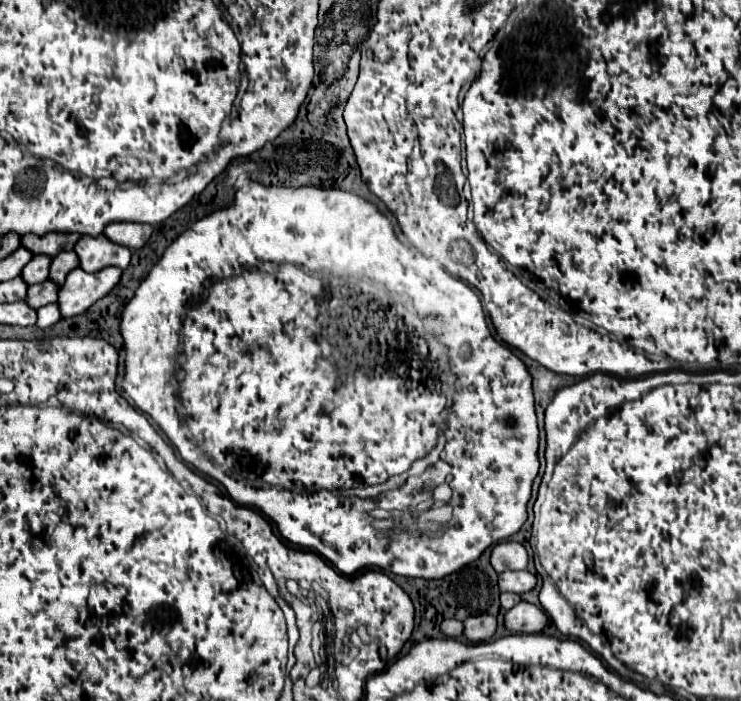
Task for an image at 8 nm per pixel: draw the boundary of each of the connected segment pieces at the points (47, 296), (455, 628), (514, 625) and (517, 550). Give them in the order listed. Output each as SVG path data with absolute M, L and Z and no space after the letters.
M51 279L43 281L43 283L37 283L37 285L31 285L29 287L29 293L27 293L27 299L29 299L29 305L33 305L33 309L39 309L47 303L55 303L57 297L59 297L59 285L53 283Z
M445 619L441 623L441 631L447 635L447 637L461 637L463 635L463 623L457 621L457 619Z
M521 601L505 613L505 627L513 633L539 633L547 625L547 615L533 603Z
M501 541L491 551L491 565L497 573L527 569L527 549L517 541Z

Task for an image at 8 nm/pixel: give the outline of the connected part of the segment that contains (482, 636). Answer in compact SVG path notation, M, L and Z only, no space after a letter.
M489 613L465 619L465 637L471 641L489 641L497 631L497 619Z

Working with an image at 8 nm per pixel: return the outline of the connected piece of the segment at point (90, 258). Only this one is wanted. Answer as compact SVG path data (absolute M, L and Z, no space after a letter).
M83 235L81 241L77 241L73 251L79 255L79 267L89 273L95 273L109 265L127 269L131 261L131 251L123 245L109 241L105 235L99 237Z

